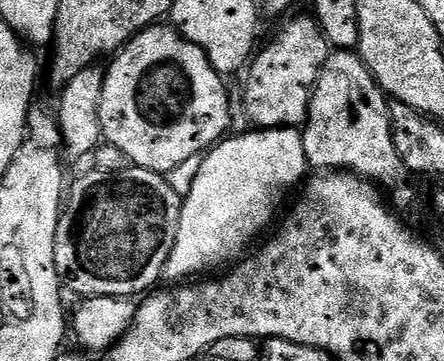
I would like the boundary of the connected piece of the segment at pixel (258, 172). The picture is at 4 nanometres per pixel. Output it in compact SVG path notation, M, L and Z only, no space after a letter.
M256 128L251 132L237 138L225 137L203 155L204 163L197 168L188 195L185 193L182 198L174 252L164 269L164 278L172 281L169 283L180 284L243 259L244 246L250 245L268 225L273 225L272 217L281 213L284 197L305 181L310 167L304 135L299 129Z

